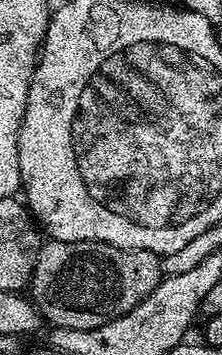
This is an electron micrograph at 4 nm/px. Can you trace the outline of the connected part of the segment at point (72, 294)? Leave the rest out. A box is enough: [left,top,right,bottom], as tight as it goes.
[28,241,162,328]

